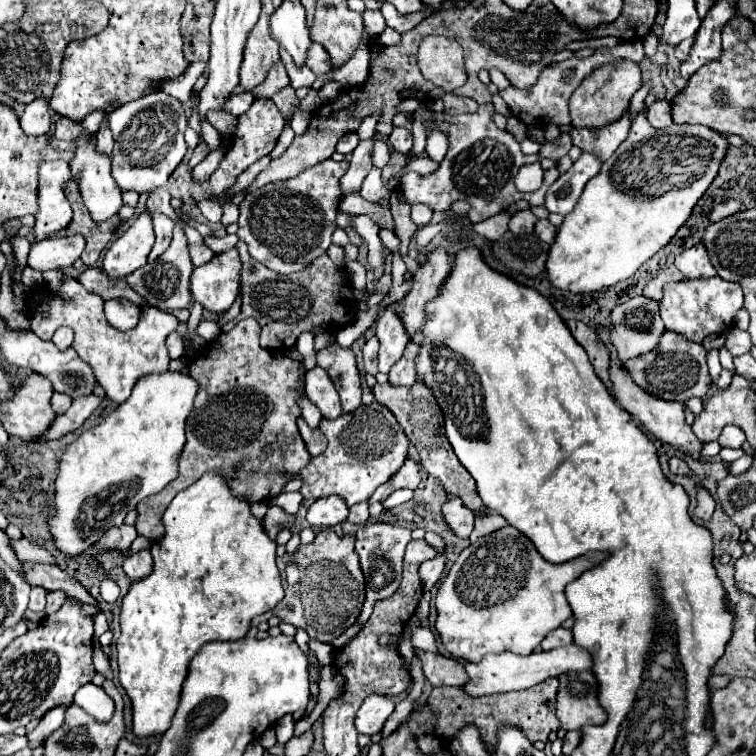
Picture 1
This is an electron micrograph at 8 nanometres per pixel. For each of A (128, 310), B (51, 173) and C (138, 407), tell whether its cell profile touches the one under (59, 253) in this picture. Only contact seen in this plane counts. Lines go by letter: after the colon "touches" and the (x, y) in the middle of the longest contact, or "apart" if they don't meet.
A: apart
B: touches (47, 238)
C: apart

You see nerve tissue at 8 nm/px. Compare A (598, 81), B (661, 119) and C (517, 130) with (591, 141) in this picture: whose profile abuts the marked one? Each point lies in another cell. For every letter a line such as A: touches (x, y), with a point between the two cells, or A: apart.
A: touches (599, 127)
B: apart
C: apart

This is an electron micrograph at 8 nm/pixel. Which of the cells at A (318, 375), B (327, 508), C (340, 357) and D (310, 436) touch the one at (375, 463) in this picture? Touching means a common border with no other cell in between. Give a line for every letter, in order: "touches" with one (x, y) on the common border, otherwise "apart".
A: touches (332, 419)
B: touches (337, 496)
C: touches (354, 410)
D: touches (326, 442)

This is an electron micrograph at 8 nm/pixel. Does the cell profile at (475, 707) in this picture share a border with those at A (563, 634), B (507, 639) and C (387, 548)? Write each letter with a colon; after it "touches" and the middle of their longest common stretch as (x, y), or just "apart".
A: apart
B: apart
C: apart

